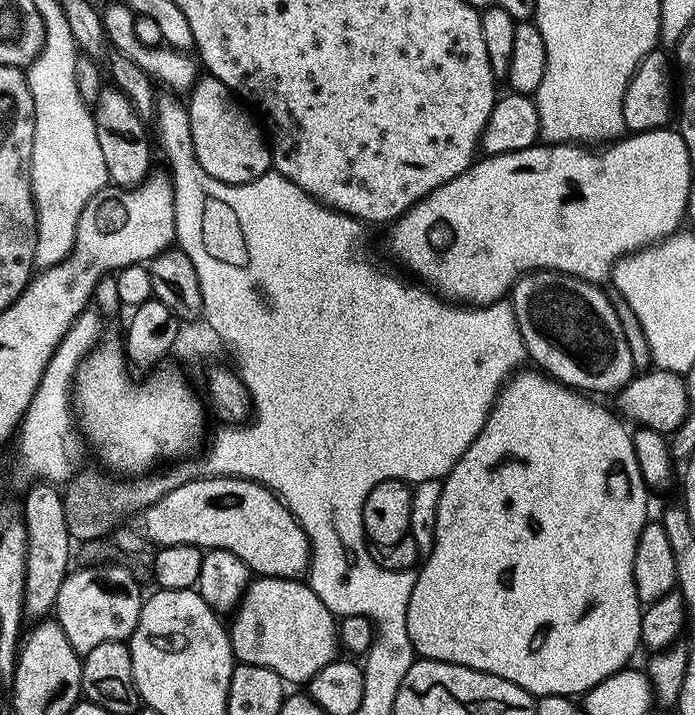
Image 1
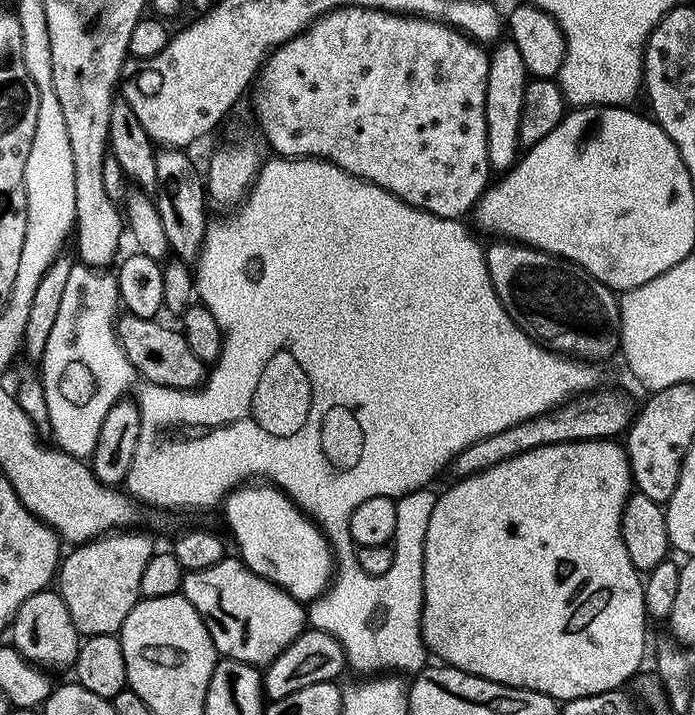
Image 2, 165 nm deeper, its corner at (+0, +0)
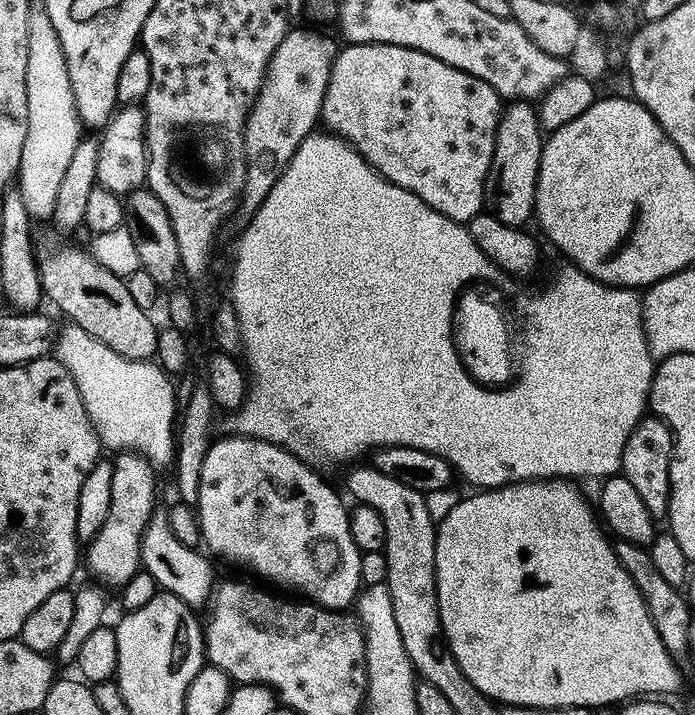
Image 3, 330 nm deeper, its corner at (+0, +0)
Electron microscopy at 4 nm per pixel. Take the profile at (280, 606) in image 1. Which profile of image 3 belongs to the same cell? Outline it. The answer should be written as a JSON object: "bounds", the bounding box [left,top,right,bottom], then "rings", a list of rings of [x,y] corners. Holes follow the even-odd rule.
{"bounds":[140,510,214,610],"rings":[[[157,510],[152,513],[150,522],[142,534],[140,563],[143,571],[153,576],[157,589],[163,590],[167,595],[178,597],[193,610],[199,609],[199,604],[200,607],[207,605],[212,595],[214,579],[212,580],[211,562],[213,563],[203,551],[182,546],[182,542],[174,538],[174,530],[170,530],[168,525],[167,511]]]}

